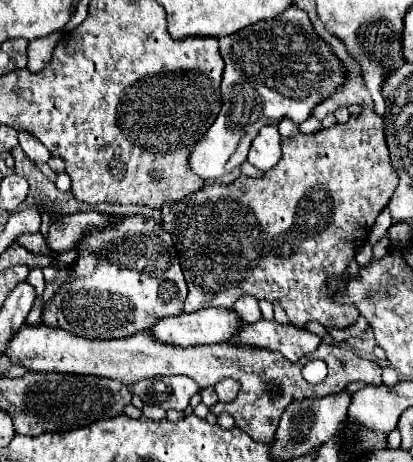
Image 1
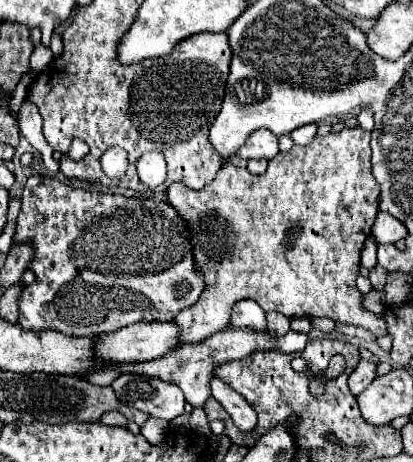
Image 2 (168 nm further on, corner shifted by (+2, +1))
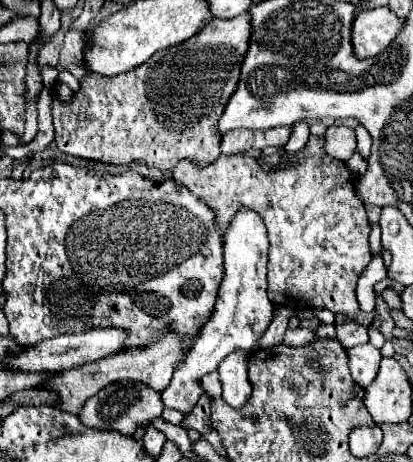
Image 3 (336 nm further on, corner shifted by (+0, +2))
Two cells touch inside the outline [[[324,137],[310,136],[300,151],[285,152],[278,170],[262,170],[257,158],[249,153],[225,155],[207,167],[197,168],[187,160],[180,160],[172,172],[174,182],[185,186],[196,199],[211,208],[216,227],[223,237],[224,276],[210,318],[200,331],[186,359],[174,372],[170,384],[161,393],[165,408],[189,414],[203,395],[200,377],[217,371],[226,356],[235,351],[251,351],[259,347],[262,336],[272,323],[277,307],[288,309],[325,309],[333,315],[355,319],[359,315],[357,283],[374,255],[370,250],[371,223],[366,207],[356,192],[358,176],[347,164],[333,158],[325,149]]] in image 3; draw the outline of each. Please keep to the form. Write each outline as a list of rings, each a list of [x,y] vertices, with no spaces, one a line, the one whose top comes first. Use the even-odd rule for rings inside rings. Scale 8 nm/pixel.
[[[312,135],[300,151],[283,153],[278,170],[268,172],[249,153],[221,154],[204,168],[180,160],[172,179],[211,208],[222,234],[242,208],[260,216],[269,243],[267,296],[276,308],[325,309],[355,319],[361,312],[357,283],[374,255],[369,241],[371,223],[356,192],[359,177],[344,161],[330,156],[324,144],[324,137]]]
[[[242,208],[236,217],[232,219],[231,228],[222,234],[223,237],[223,265],[224,276],[220,285],[217,300],[211,312],[210,318],[200,331],[199,338],[195,340],[192,349],[188,351],[186,359],[182,361],[174,372],[170,384],[161,393],[162,403],[165,408],[180,410],[189,414],[194,409],[194,405],[199,402],[203,395],[203,388],[200,387],[200,377],[217,371],[218,365],[226,356],[235,351],[251,351],[259,347],[262,336],[272,323],[275,304],[267,296],[267,256],[269,243],[264,221],[260,216],[248,208]]]

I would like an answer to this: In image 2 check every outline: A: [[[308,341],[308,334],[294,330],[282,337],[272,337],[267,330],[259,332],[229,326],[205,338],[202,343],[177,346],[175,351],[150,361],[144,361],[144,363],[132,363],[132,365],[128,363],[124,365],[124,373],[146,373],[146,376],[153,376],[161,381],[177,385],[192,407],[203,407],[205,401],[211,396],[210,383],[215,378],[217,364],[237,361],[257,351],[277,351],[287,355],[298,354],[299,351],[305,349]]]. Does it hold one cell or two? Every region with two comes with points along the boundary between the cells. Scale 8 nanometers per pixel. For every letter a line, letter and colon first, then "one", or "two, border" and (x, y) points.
A: one

